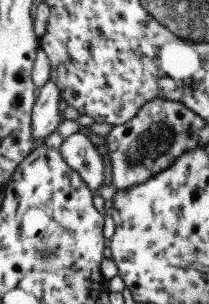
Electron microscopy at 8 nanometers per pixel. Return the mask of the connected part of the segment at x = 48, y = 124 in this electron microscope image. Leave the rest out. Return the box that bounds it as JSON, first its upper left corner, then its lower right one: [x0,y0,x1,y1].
[31,79,63,143]

